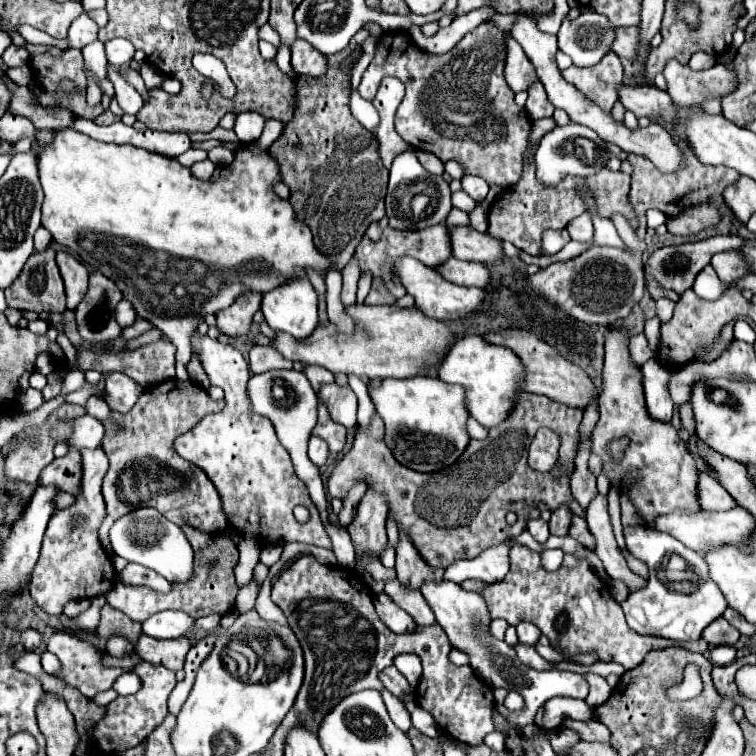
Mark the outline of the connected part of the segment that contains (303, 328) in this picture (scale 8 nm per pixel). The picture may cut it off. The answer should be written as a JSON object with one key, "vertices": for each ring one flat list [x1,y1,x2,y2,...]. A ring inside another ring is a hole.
{"vertices":[[293,277,287,283,275,287,273,291,263,293,261,311,273,331,285,331,285,333,293,335,295,339,305,339,313,333,313,329,319,323,317,303,319,303,319,299,317,299,317,293,315,293,313,285,309,283,309,279,307,277]]}

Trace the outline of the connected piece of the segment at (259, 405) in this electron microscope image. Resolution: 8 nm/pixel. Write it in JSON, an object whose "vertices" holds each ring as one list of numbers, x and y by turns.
{"vertices":[[273,369,273,371,265,371,261,375,251,377,247,383,247,395,253,411,257,411,259,415,267,417,273,423,281,445,291,455,297,477,307,485,307,491,313,503,317,505,317,509,321,509,321,519,327,521,327,501,325,501,325,489,319,477,319,467,313,465,307,457,307,441,317,423,317,393,313,391,311,383,301,371]]}

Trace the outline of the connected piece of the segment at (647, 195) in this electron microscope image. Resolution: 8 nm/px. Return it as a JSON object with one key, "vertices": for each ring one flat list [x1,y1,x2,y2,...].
{"vertices":[[681,147,685,153,685,163,681,169,677,169,675,173,663,173,657,171,657,167,653,167,653,163,643,157,643,155,629,155,629,163,633,165,633,175,631,175,631,193,629,193,629,203,633,205,635,217,639,221,637,227,637,237,644,240,646,235,646,211,651,207,661,209,669,219,681,215,681,211,693,207,693,205,701,205,705,201,715,199,717,195,721,195,729,185,737,183,737,179,741,177,737,171,723,167,723,165,703,165,699,163,699,159,693,155,693,151,689,147]]}

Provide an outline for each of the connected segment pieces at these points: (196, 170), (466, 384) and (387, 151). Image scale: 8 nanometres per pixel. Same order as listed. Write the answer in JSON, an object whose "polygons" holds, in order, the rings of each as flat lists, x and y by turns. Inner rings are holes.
{"polygons":[[[207,159,207,161,201,161,201,163,193,163,193,167,191,167,193,177,197,177,197,179,201,179,201,181,211,179,213,171,215,171,215,165,213,165,209,159]],[[477,335,459,339,437,369,437,377,441,381,463,385,465,407,469,415,487,429,501,423,513,409,513,397,515,391,519,391,517,379,521,379,521,373,523,373,523,365,519,357,513,355,511,349,483,343,483,339]],[[377,91,377,97,373,99,373,105,375,105,375,109,379,111,381,121,379,121,377,129,373,131,373,135,375,135,377,141,379,141,381,161,383,161,383,165,389,169,389,167,391,167,391,161,393,161,399,153,409,151,409,149,413,149,413,147,411,147,409,143,405,143,405,141,393,131,393,119,391,119,389,111,383,111,385,107,381,107,379,101,387,101,387,95,385,95,383,99,379,99,379,91]]]}

